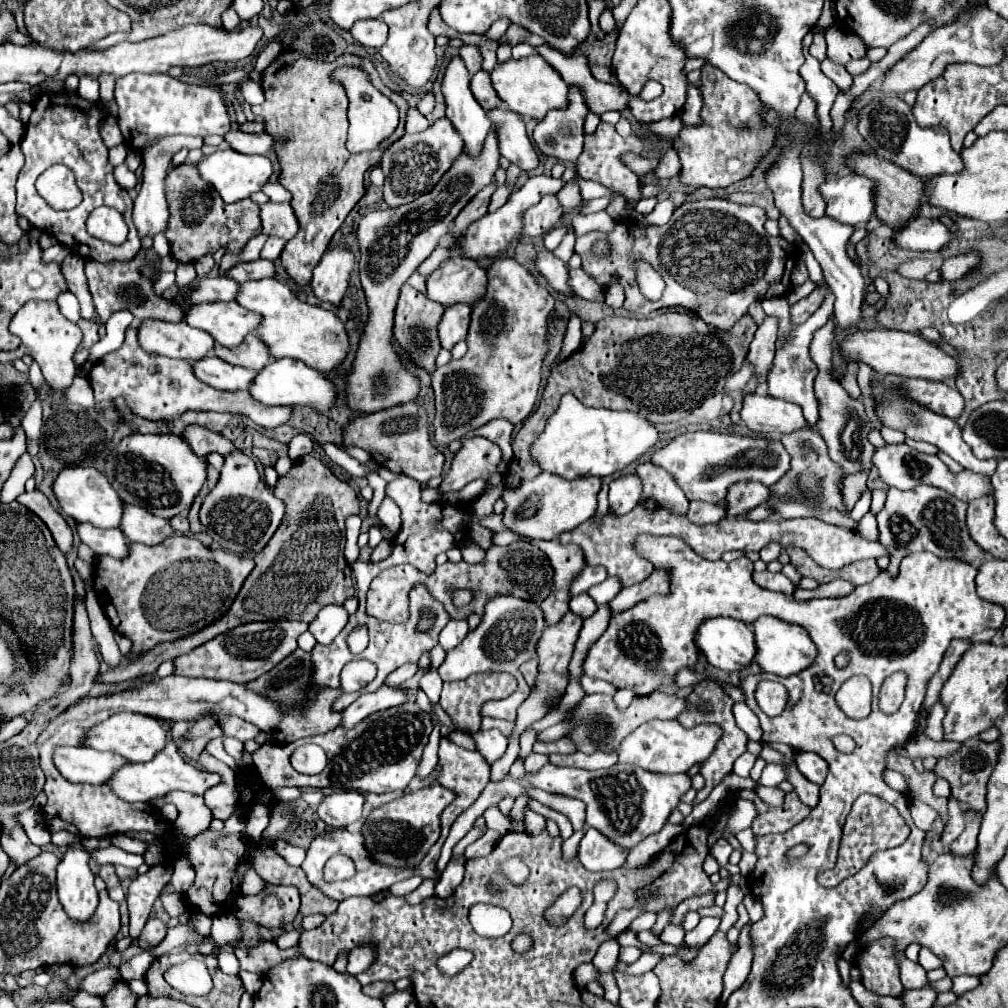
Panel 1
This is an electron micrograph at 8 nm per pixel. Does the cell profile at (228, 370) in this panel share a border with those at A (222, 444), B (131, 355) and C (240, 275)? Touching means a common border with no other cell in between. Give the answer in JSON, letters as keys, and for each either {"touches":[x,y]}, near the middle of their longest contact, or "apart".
{"A":"apart","B":{"touches":[211,384]},"C":"apart"}

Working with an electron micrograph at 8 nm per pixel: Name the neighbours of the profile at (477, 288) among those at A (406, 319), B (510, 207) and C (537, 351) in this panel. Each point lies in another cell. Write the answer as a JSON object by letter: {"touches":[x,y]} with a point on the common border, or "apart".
{"A":{"touches":[434,300]},"B":{"touches":[467,258]},"C":{"touches":[486,288]}}

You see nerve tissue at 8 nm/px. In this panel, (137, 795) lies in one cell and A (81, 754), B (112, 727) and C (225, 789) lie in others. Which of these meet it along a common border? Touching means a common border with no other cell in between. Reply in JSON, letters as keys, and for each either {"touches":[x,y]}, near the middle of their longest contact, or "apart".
{"A":{"touches":[116,771]},"B":{"touches":[148,760]},"C":{"touches":[216,784]}}

